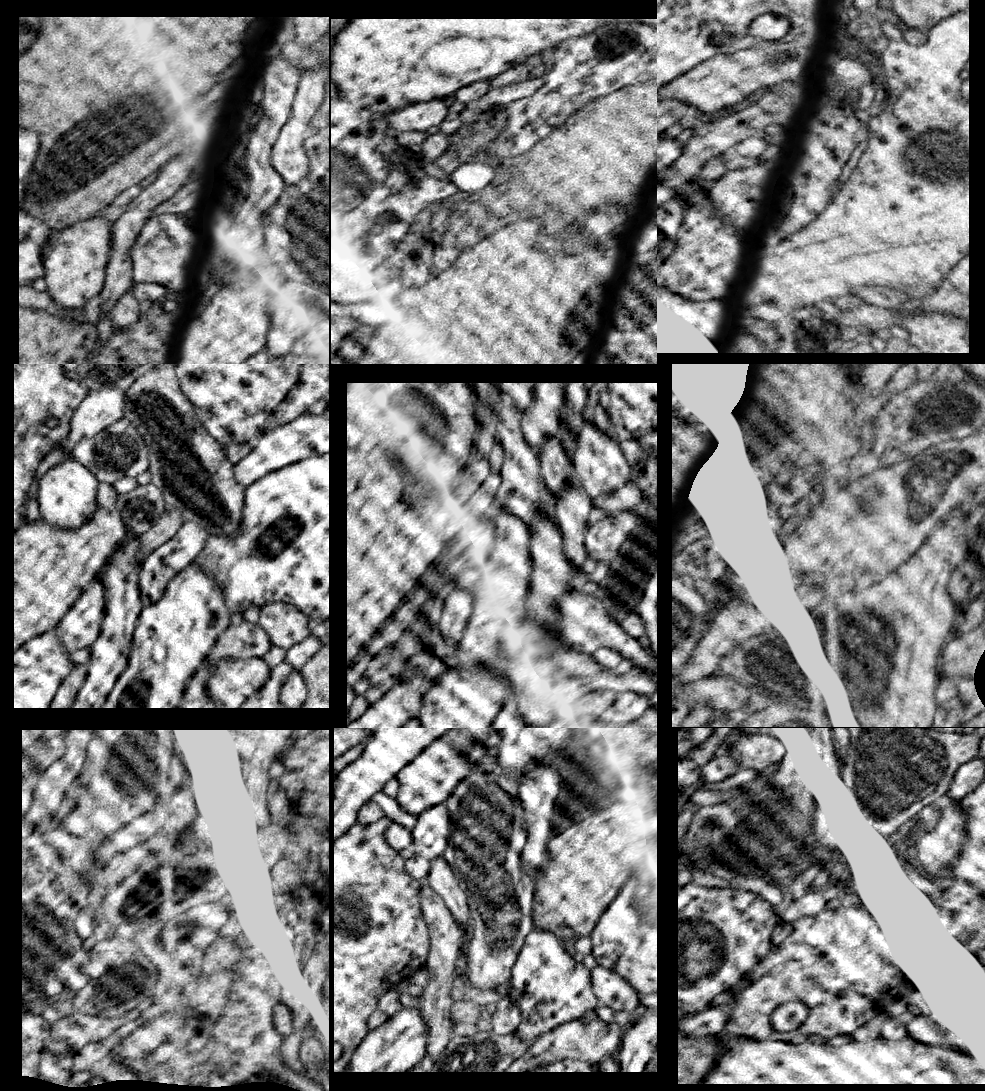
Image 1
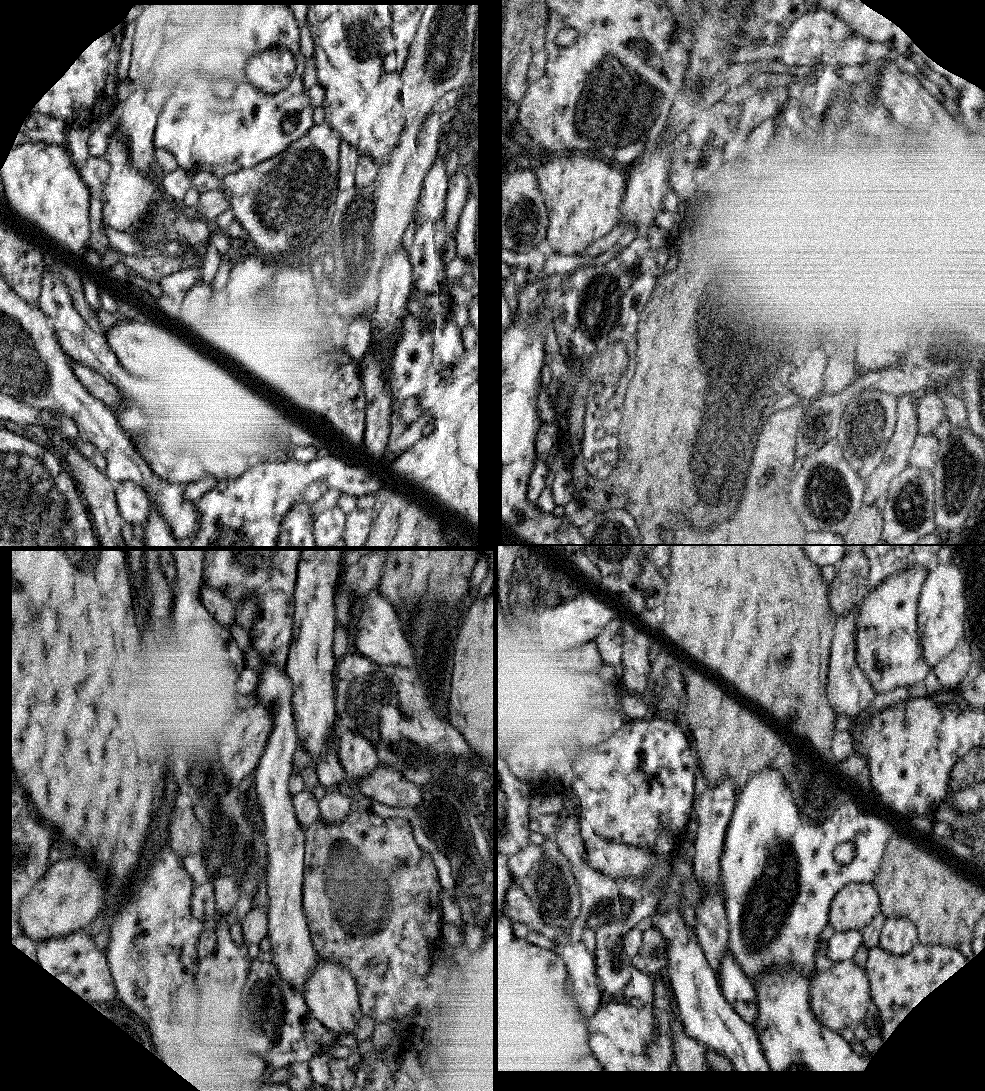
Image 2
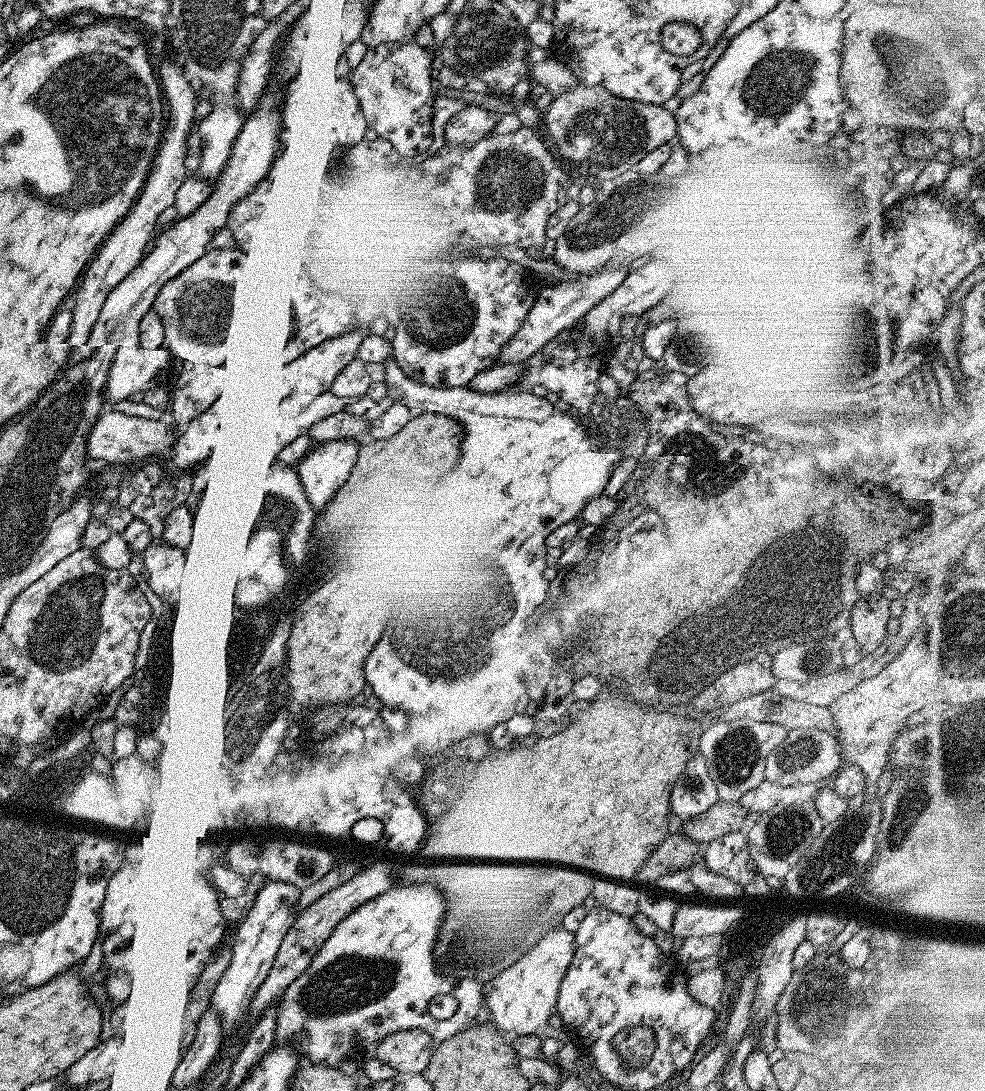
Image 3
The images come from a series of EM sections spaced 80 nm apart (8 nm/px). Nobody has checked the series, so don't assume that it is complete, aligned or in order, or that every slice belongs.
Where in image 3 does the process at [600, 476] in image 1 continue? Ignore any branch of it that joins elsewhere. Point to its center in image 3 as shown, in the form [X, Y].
[340, 118]

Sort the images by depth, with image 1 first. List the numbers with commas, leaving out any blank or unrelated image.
1, 2, 3

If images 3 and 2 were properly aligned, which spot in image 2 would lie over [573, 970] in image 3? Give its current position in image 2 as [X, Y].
[871, 777]

